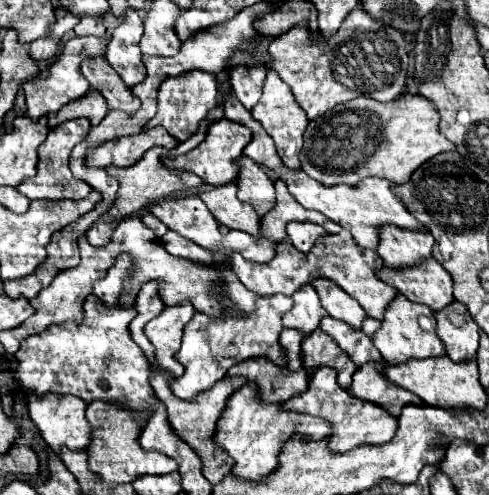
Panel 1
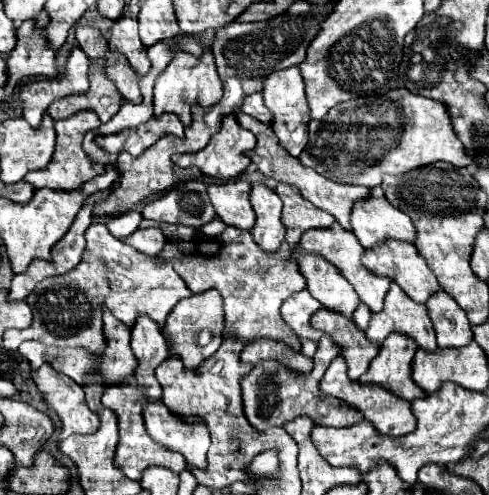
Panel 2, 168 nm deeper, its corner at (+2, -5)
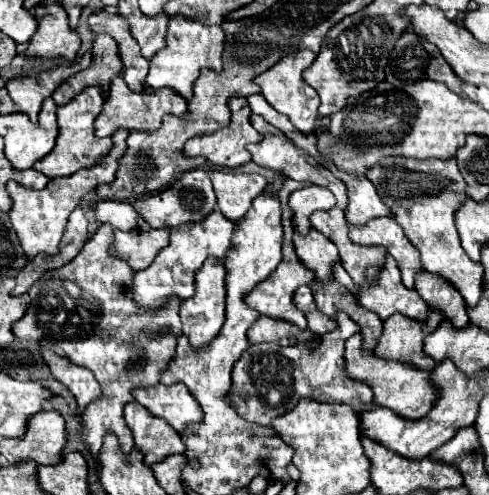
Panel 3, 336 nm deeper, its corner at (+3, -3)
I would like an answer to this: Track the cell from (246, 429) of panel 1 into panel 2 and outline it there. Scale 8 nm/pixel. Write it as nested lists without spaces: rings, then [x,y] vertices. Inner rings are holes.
[[[329,337],[319,339],[319,349],[315,353],[313,371],[309,375],[299,375],[283,367],[279,361],[259,361],[249,375],[241,379],[241,391],[243,391],[243,411],[247,421],[257,429],[259,433],[265,433],[273,427],[283,427],[285,423],[293,421],[295,417],[309,417],[315,425],[323,427],[349,427],[361,423],[361,413],[351,409],[339,399],[323,397],[319,393],[319,381],[329,367],[329,363],[337,357],[337,345]]]

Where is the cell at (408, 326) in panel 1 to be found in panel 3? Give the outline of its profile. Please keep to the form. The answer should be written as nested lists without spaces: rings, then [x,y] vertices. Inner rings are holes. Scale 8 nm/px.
[[[386,255],[384,267],[380,269],[376,283],[360,287],[358,301],[368,311],[378,313],[380,319],[402,313],[406,317],[414,317],[416,321],[424,321],[428,313],[428,305],[424,303],[424,299],[420,299],[420,293],[416,289],[404,287],[400,269],[390,255]]]

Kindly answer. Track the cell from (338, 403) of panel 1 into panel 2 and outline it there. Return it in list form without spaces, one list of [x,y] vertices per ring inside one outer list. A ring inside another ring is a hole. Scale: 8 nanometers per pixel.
[[[337,357],[329,365],[329,369],[325,371],[325,375],[319,383],[319,391],[321,391],[321,395],[329,395],[329,397],[337,397],[337,399],[345,401],[349,407],[363,413],[363,417],[367,421],[371,421],[371,425],[381,435],[401,437],[401,435],[407,435],[415,429],[415,417],[411,413],[411,403],[409,401],[401,401],[399,397],[395,397],[393,393],[387,393],[385,389],[381,389],[377,385],[361,385],[359,381],[351,381],[347,377],[347,367],[345,367],[345,361],[341,357]]]

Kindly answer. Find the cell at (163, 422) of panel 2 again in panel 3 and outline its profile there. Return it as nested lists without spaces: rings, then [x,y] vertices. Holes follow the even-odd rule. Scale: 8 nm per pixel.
[[[156,383],[152,387],[138,387],[132,393],[140,405],[144,405],[152,415],[166,419],[178,433],[182,433],[188,423],[202,421],[204,413],[184,383]]]

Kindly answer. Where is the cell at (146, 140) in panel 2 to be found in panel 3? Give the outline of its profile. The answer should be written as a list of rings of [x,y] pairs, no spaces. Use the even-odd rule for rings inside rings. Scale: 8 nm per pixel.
[[[116,75],[116,79],[112,79],[112,87],[108,89],[108,99],[104,101],[104,107],[102,107],[100,115],[94,121],[94,127],[96,127],[96,135],[98,137],[108,137],[118,127],[126,127],[130,131],[134,131],[134,129],[138,129],[138,131],[154,131],[154,129],[160,127],[162,115],[166,115],[166,113],[184,115],[186,109],[188,109],[188,101],[180,99],[180,95],[176,95],[176,91],[168,91],[168,87],[160,89],[160,91],[134,93],[124,83],[124,77]]]

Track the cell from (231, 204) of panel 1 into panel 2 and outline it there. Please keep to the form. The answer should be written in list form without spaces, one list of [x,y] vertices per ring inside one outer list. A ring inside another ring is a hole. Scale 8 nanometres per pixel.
[[[229,181],[221,185],[209,185],[209,201],[215,207],[217,217],[241,231],[249,231],[255,225],[255,213],[249,203],[251,183],[247,181]]]

